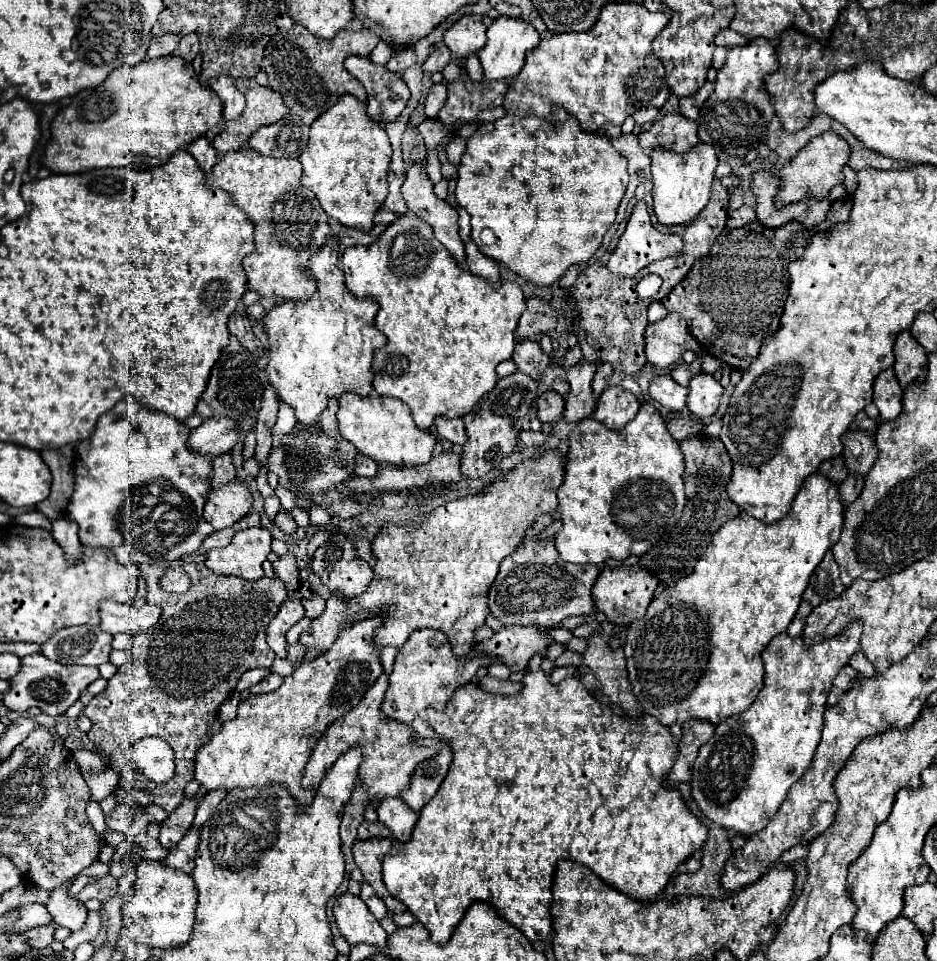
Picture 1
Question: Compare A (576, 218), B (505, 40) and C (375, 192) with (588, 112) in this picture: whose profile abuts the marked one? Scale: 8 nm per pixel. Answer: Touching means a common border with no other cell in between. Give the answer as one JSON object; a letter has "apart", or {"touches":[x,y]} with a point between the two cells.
{"A":{"touches":[575,117]},"B":{"touches":[525,58]},"C":"apart"}

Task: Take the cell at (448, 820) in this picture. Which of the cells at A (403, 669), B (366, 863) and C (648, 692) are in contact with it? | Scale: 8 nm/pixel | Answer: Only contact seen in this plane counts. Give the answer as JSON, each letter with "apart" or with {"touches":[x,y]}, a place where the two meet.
{"A":{"touches":[445,706]},"B":{"touches":[385,884]},"C":{"touches":[656,719]}}

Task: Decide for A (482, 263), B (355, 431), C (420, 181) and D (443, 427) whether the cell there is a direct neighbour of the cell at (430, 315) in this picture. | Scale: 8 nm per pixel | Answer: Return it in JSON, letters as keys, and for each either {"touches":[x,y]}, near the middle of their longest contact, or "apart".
{"A":{"touches":[481,277]},"B":{"touches":[407,407]},"C":{"touches":[437,238]},"D":{"touches":[446,418]}}

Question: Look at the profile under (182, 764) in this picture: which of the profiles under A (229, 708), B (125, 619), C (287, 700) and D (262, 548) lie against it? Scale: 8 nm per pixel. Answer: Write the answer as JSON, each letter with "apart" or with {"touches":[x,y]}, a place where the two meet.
{"A":{"touches":[223,702]},"B":{"touches":[155,622]},"C":{"touches":[194,761]},"D":{"touches":[229,576]}}

